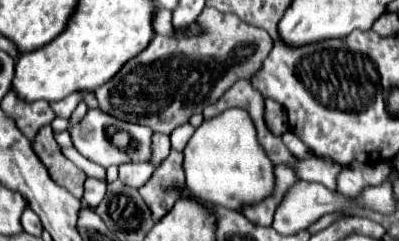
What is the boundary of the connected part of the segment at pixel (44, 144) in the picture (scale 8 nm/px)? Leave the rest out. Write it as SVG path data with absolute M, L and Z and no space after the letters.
M45 125L45 129L41 129L41 133L37 135L37 141L33 141L33 149L39 155L39 159L45 163L53 181L57 185L63 185L65 189L69 189L69 193L73 193L77 199L81 199L83 183L85 183L87 175L83 171L79 175L79 167L75 167L73 161L69 161L63 155L59 143L55 141L51 125Z

